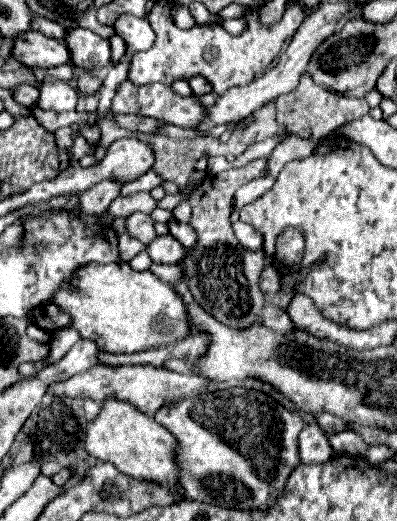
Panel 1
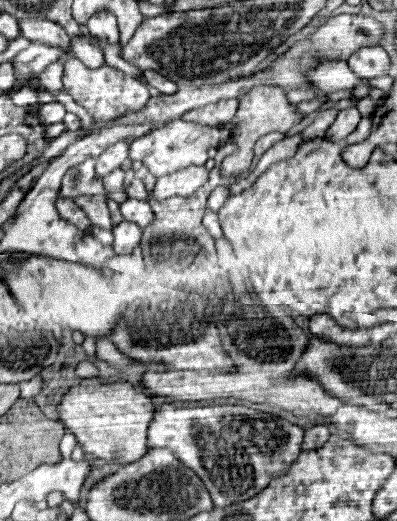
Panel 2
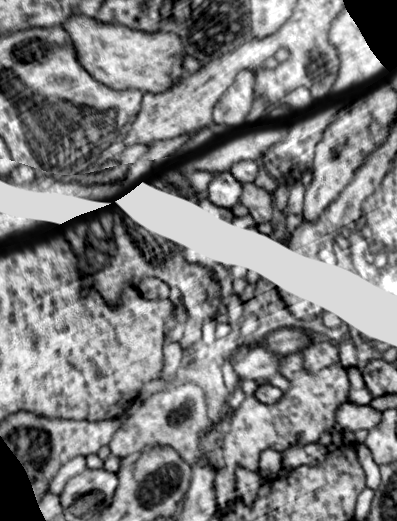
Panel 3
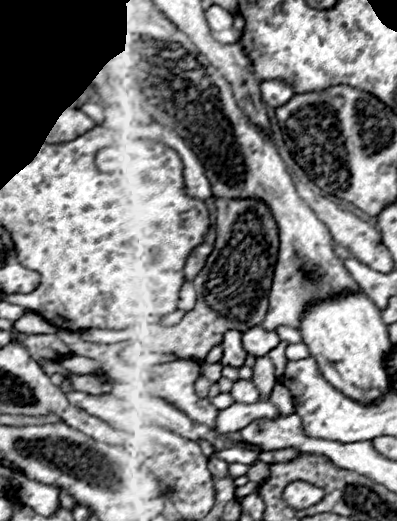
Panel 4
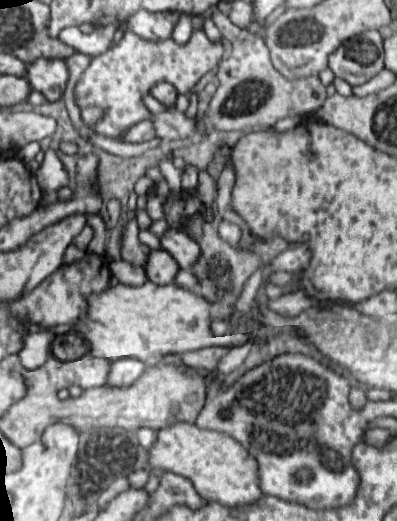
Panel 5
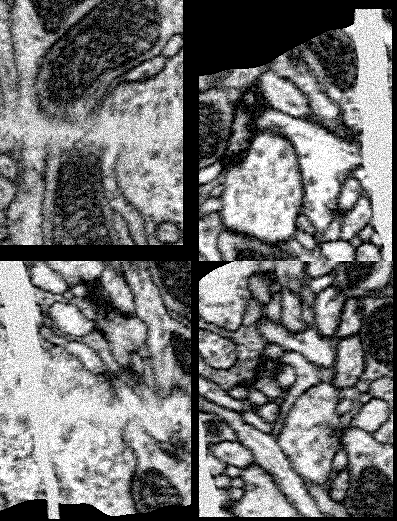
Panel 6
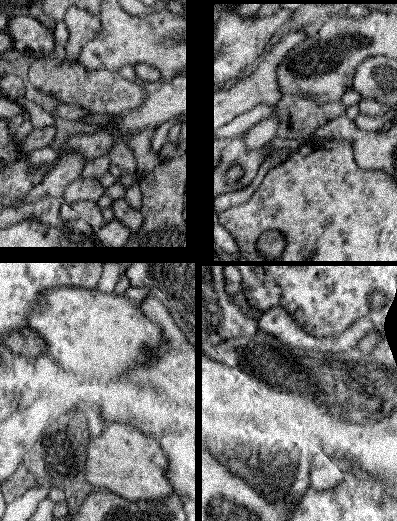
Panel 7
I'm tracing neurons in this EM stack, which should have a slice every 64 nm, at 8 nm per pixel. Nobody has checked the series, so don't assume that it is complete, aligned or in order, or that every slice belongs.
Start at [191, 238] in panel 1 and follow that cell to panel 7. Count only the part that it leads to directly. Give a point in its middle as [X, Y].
[132, 219]

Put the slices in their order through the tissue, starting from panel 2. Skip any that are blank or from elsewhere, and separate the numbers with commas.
2, 6, 4, 7, 1, 3, 5

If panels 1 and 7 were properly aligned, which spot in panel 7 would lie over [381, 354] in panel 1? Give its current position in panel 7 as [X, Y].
[351, 360]

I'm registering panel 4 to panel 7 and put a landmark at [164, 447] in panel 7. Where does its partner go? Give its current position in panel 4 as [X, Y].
[375, 207]

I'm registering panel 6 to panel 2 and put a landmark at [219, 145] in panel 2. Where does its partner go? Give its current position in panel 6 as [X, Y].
[85, 298]

